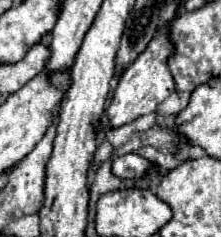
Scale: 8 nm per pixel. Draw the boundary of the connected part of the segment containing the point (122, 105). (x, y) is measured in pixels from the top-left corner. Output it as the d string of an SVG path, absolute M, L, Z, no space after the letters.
M161 27L157 31L157 35L151 39L151 43L147 45L147 49L119 77L119 83L113 89L113 93L109 97L107 111L105 111L105 117L107 117L105 127L107 129L121 127L125 123L135 121L141 115L153 113L157 109L157 105L173 93L173 77L167 69L167 57L171 53L171 49L173 47L169 43L169 31L167 31L167 27Z

